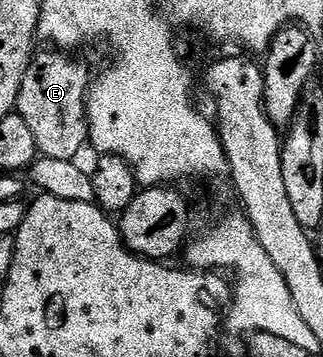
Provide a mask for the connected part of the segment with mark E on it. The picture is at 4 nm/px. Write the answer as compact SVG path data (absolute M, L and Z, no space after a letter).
M59 49L47 50L51 51L40 50L31 62L29 73L21 85L17 114L25 117L29 129L33 129L42 158L74 160L75 154L89 143L87 93L92 75L81 60L71 56L74 54Z

